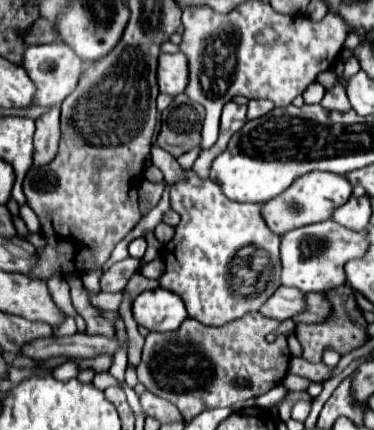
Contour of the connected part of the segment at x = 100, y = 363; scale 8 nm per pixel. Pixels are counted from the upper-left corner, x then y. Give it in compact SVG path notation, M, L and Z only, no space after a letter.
M97 356L95 360L77 360L77 362L79 362L79 368L91 366L95 372L103 372L103 370L109 370L111 356Z

